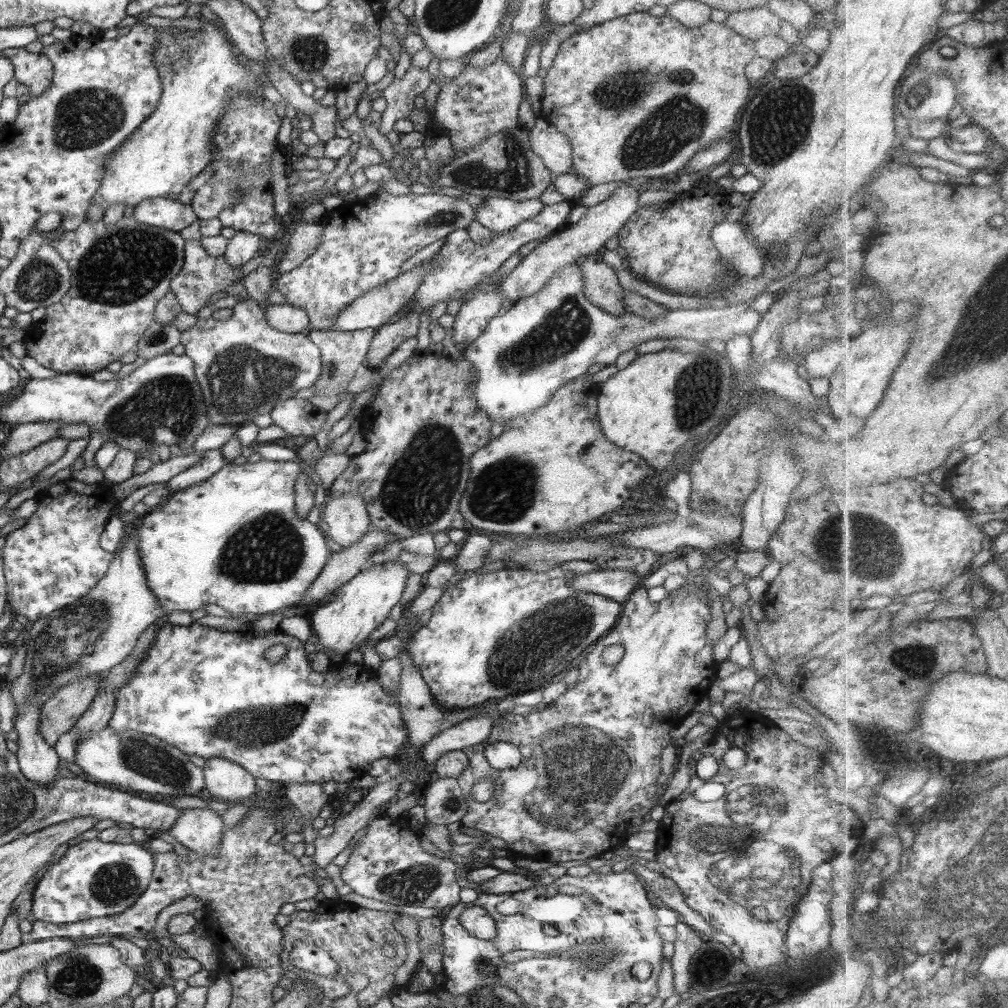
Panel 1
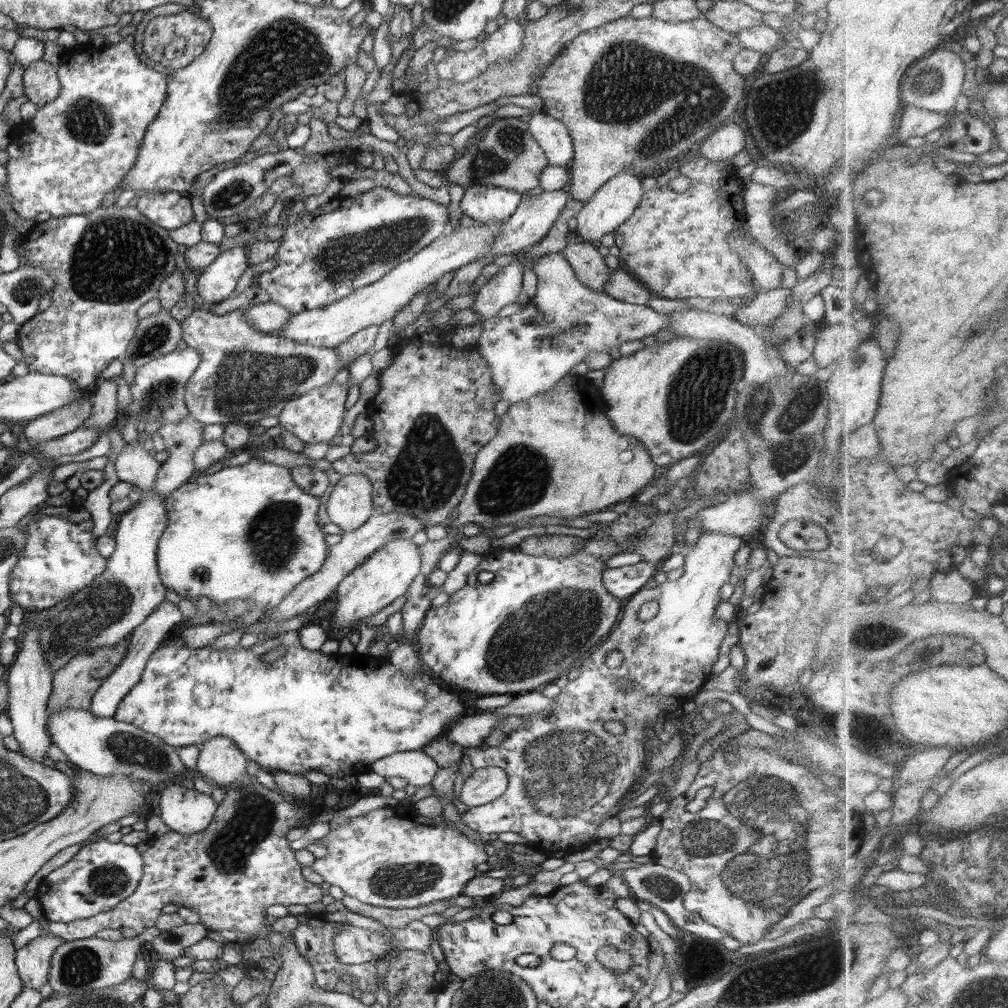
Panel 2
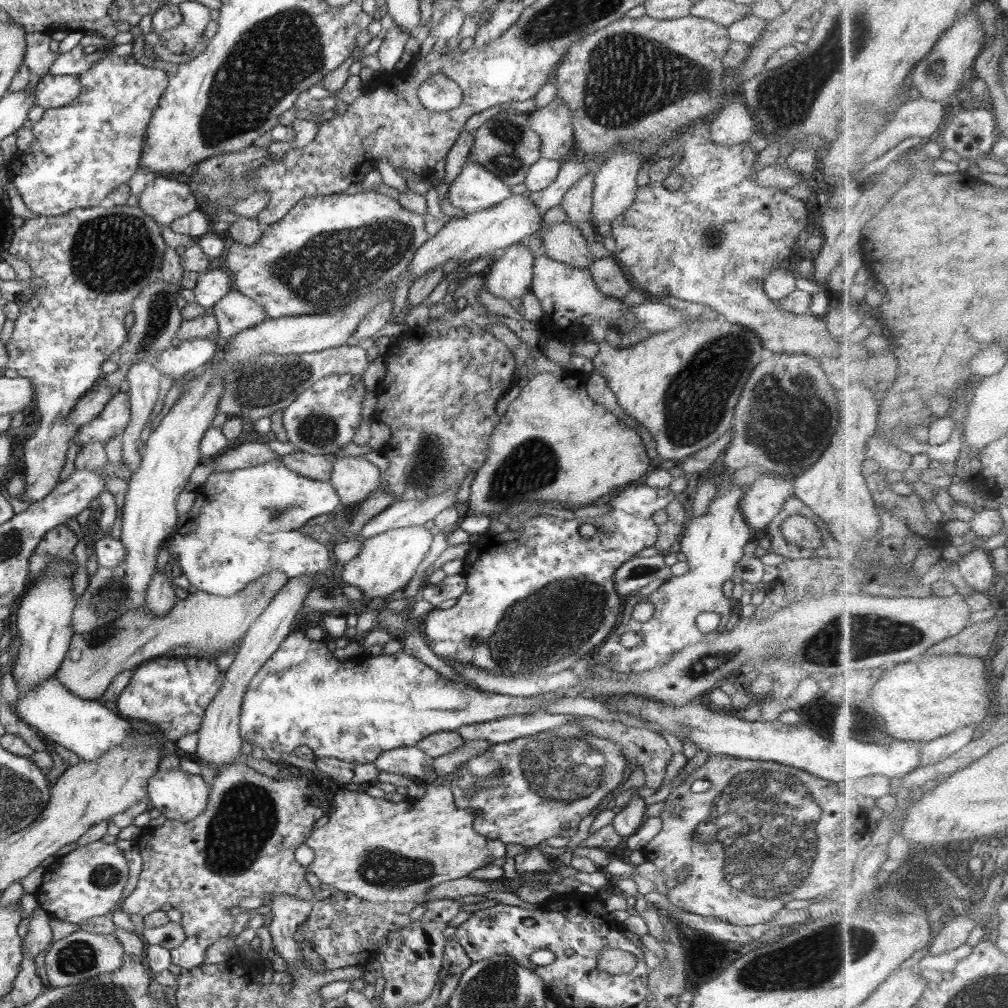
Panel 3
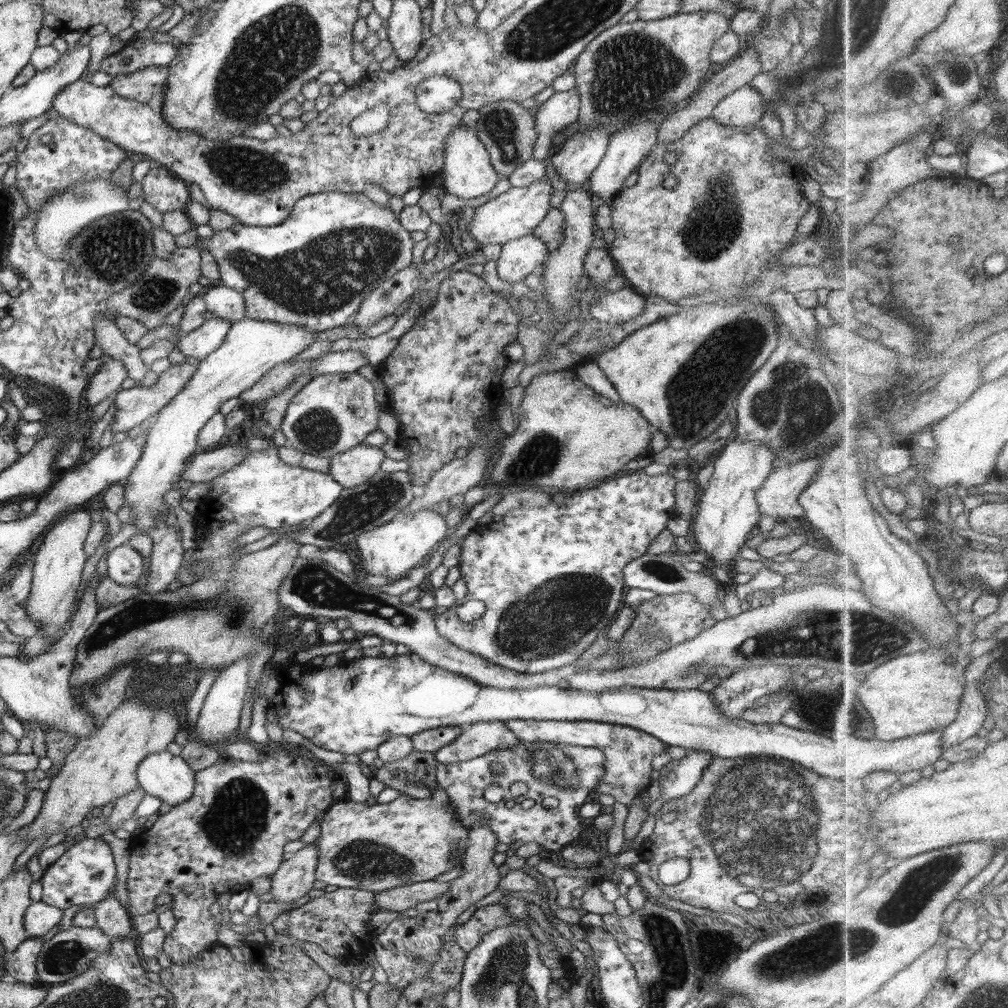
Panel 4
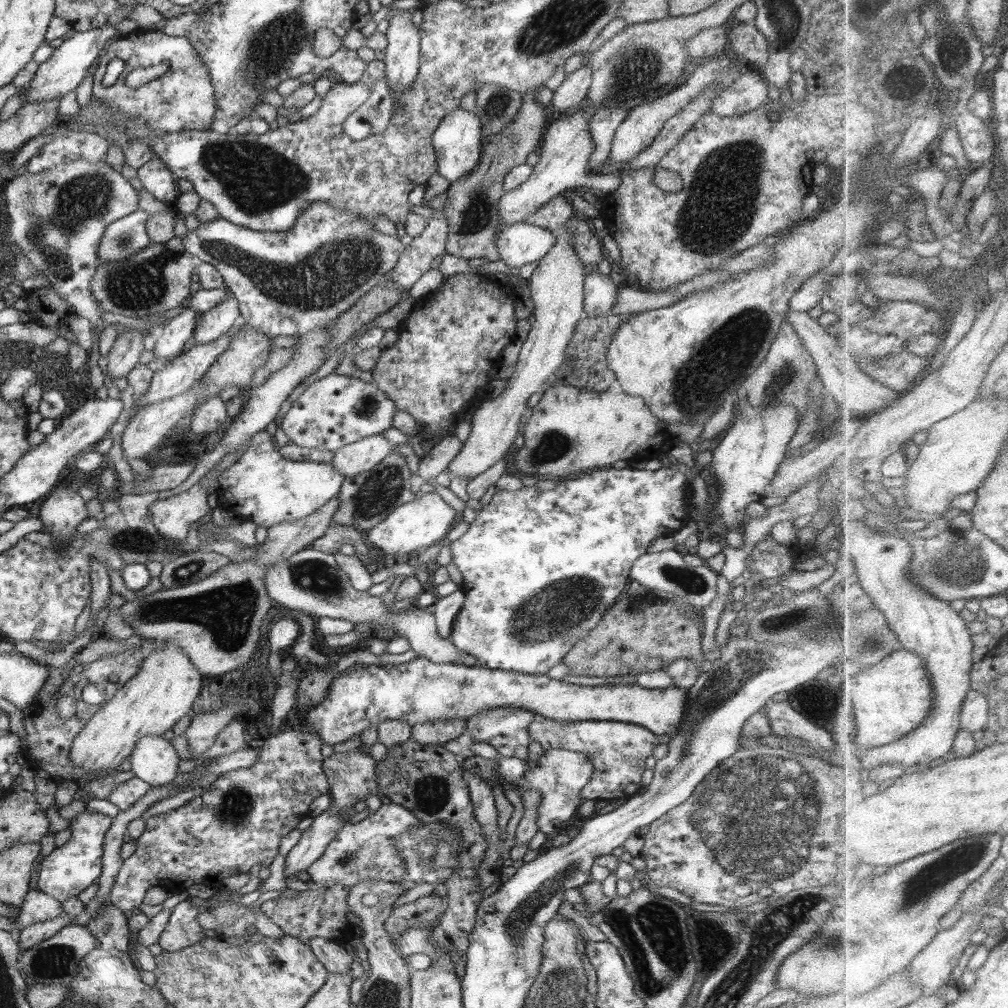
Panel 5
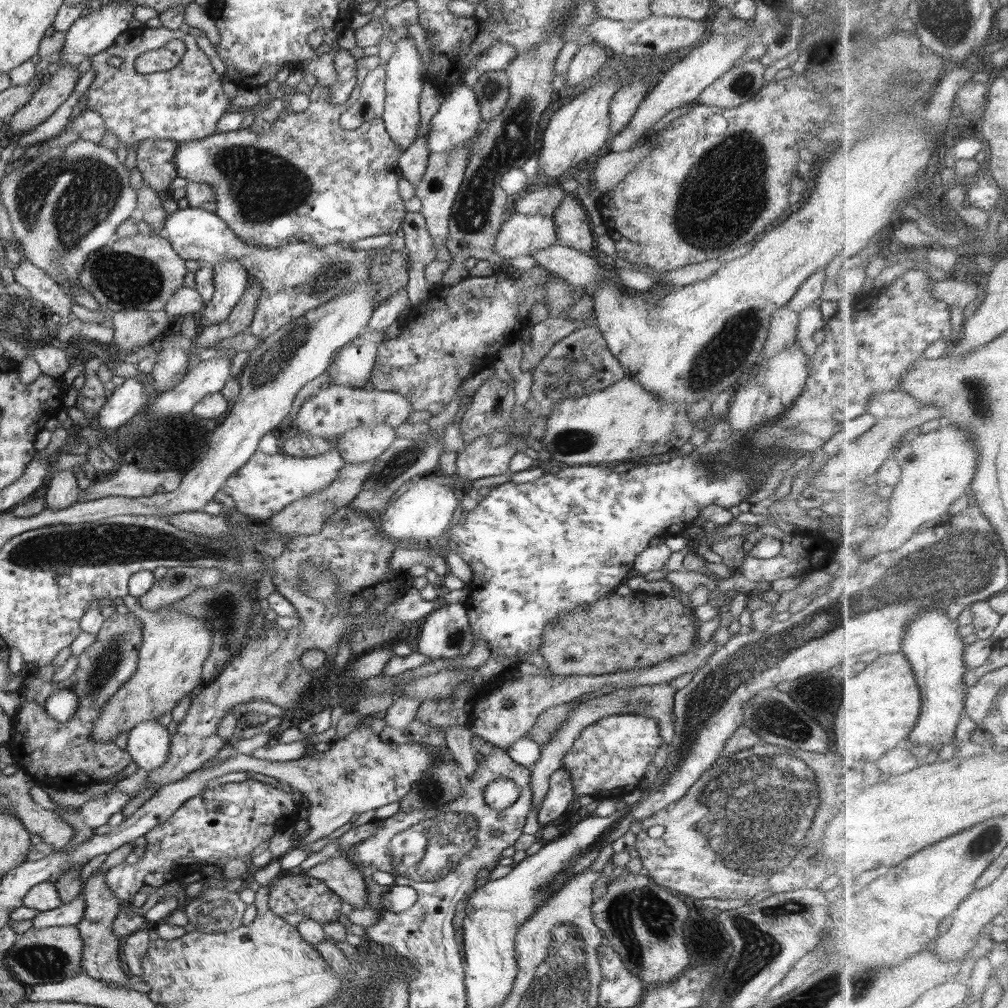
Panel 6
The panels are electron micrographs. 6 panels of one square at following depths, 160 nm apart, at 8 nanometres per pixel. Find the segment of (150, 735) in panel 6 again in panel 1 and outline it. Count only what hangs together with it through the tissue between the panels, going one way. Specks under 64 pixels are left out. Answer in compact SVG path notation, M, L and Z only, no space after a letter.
M188 808L181 811L183 813L178 817L177 822L169 829L170 836L200 856L217 856L224 829L220 813L202 808Z

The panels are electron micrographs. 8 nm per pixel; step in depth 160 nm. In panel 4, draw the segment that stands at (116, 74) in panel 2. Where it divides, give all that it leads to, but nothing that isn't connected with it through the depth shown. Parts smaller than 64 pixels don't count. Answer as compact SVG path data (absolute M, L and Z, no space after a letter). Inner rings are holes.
M148 66L132 74L116 76L109 83L109 88L122 99L148 103L165 91L168 76L167 66ZM56 112L30 135L26 150L17 154L15 182L29 212L35 212L49 196L63 192L73 182L110 178L123 160L134 157L124 148L102 137L97 132L73 123Z

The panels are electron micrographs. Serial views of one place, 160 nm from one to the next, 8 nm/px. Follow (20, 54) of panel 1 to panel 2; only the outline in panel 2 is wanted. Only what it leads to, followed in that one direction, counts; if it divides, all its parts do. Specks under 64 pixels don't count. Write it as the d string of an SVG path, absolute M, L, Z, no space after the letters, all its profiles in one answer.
M38 60L38 62L32 62L23 68L24 95L28 97L30 102L41 107L58 98L60 82L57 66L50 62L44 62L44 60Z

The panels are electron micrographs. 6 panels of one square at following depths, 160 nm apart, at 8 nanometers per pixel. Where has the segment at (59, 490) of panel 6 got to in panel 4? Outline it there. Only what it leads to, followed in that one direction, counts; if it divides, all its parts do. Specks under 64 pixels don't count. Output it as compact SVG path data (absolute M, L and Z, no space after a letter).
M74 507L74 511L50 524L50 529L46 531L46 536L34 556L29 598L23 602L23 608L34 623L42 625L39 634L52 637L56 642L56 637L70 619L77 600L76 590L80 586L84 565L89 559L84 552L84 542L92 526L91 515L86 507Z

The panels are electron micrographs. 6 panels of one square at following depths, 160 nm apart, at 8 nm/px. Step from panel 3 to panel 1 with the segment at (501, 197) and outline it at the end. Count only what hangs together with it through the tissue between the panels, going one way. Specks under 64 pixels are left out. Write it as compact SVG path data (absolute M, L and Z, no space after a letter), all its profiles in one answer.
M492 196L475 207L477 210L475 220L478 220L482 226L486 226L493 234L502 234L538 216L544 205L538 198L510 200L509 198Z

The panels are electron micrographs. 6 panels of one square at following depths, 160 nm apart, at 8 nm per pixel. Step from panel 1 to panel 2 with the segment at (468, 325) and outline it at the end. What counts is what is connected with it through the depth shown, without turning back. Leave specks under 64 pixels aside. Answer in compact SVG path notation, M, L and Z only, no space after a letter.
M522 260L502 267L475 294L476 300L471 305L471 310L477 316L487 319L498 315L504 306L516 302L522 291L523 270Z

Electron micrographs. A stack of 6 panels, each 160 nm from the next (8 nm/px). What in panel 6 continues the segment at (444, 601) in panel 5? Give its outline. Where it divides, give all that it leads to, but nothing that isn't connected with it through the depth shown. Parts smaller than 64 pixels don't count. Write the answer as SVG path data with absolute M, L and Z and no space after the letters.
M457 602L436 608L426 617L418 652L431 659L455 660L468 654L474 645L466 605Z

